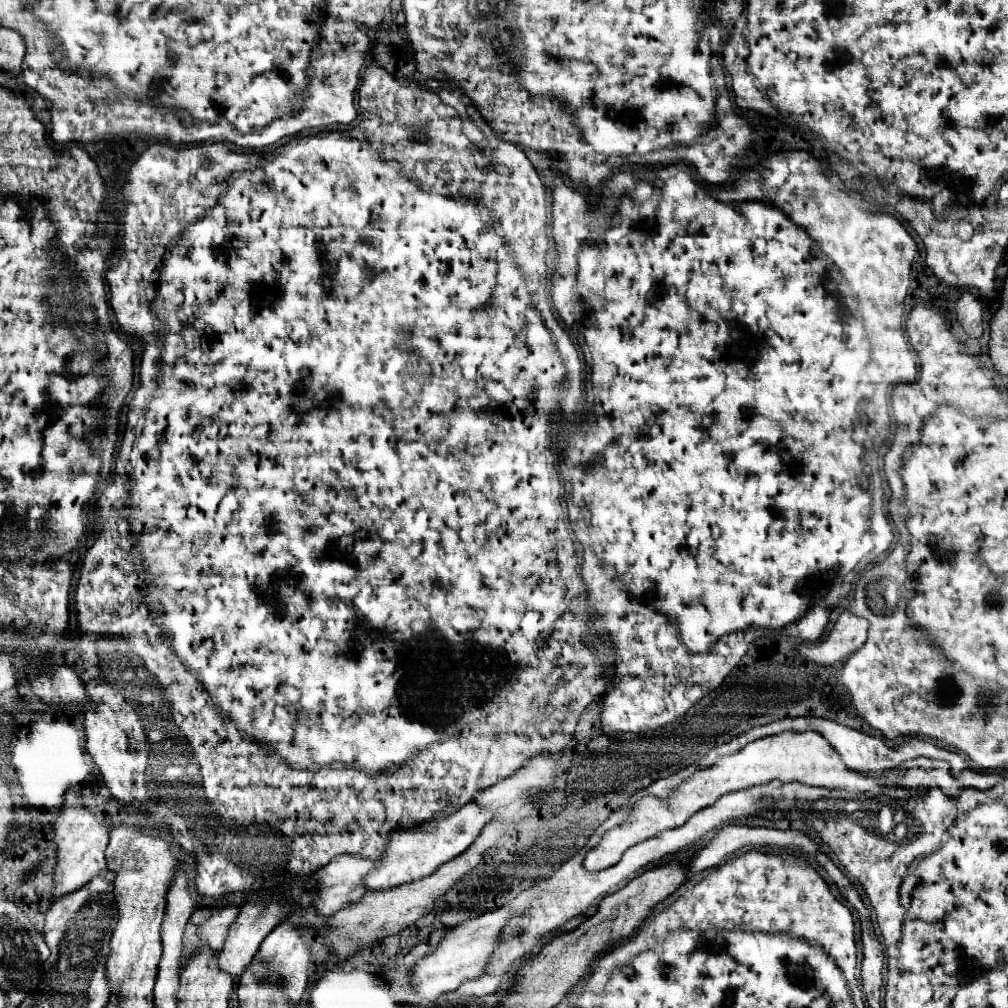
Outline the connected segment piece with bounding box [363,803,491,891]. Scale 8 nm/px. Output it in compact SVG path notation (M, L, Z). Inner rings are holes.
M467 803L451 817L447 817L443 821L433 821L433 823L425 825L423 829L391 833L381 863L375 869L371 869L363 879L365 889L389 891L389 889L401 887L405 883L419 881L423 877L433 875L443 863L447 863L447 861L455 859L459 853L463 853L475 841L477 833L485 827L485 823L489 823L489 821L491 821L491 811L485 811L485 809L477 807L475 803ZM459 829L463 829L461 835L459 835Z

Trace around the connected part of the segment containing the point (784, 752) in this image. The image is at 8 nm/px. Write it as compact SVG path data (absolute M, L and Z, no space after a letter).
M807 731L807 733L781 733L781 735L757 739L745 745L741 751L721 757L715 765L693 773L689 779L685 779L675 789L671 789L667 797L659 799L653 795L645 795L639 801L635 801L633 817L621 827L607 831L601 843L587 853L583 865L589 871L603 871L607 867L613 867L629 847L649 837L655 837L657 833L665 829L681 827L691 815L713 805L719 797L741 791L741 789L749 789L755 785L765 785L773 779L779 779L783 783L799 781L799 783L815 785L815 787L845 789L847 793L855 793L855 795L865 793L865 773L847 769L839 753L831 747L831 743L823 735L815 731Z

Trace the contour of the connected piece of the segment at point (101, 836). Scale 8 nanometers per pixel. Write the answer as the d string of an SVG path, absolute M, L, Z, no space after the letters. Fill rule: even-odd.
M68 791L64 800L61 815L53 823L53 841L57 845L55 887L53 887L53 895L51 895L53 901L85 887L95 877L113 881L113 873L107 869L107 859L105 859L105 849L109 843L109 825L107 825L105 817L83 809L80 805L79 794L74 791Z

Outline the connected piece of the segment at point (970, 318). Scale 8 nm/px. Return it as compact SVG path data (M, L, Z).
M963 293L955 303L957 319L969 337L983 335L983 303L973 293Z

